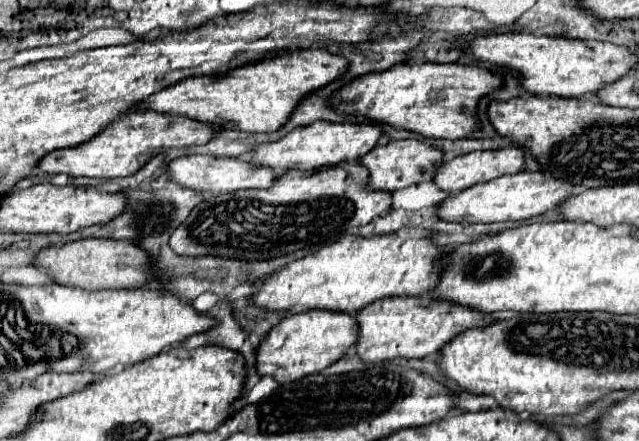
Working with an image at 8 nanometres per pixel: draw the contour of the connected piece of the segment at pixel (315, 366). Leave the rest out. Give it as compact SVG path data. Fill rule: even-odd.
M309 310L303 314L287 314L257 350L257 372L273 376L279 384L301 380L309 374L323 372L327 366L347 354L357 342L359 326L355 316L335 310Z

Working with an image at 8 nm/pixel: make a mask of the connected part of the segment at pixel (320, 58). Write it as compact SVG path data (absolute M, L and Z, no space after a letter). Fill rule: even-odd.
M325 48L295 50L293 54L279 54L277 58L267 58L253 66L241 66L231 70L225 78L207 78L195 76L175 86L165 88L149 96L143 104L149 110L163 114L185 114L193 120L209 122L217 128L233 126L243 132L275 132L285 126L299 106L299 102L313 94L315 90L331 84L343 76L349 68L349 60L331 54Z

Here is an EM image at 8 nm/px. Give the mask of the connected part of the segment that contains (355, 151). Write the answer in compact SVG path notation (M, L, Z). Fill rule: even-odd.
M313 122L305 128L295 128L285 138L269 144L261 144L251 162L269 166L275 170L319 170L325 166L335 166L341 162L351 162L363 158L371 152L379 140L383 138L383 130L379 124L355 124L355 122Z

